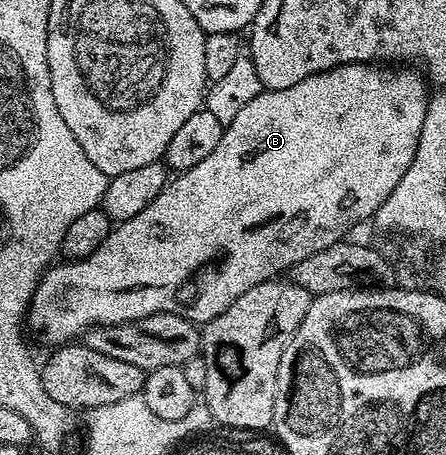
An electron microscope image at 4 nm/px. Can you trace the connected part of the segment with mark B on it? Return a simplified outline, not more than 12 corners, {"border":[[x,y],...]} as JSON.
{"border":[[418,70],[265,89],[89,257],[50,345],[241,293],[344,242],[413,165]]}

